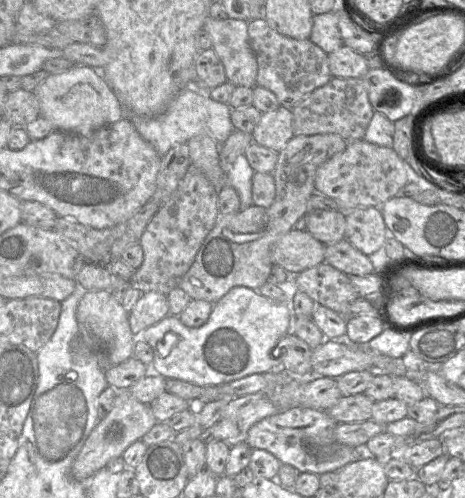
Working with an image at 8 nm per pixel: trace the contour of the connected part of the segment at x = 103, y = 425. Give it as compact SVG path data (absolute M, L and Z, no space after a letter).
M114 389L116 397L110 412L99 419L73 462L71 474L76 480L83 480L92 476L106 467L110 460L122 456L133 442L141 440L158 422L148 404L134 398L127 389Z

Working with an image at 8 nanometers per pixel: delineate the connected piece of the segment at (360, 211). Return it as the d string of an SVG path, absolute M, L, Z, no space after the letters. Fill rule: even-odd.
M380 207L357 208L345 213L345 239L370 256L385 244L386 225Z

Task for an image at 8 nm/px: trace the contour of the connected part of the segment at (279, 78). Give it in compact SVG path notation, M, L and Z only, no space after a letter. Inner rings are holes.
M264 17L248 22L248 36L258 66L256 85L274 93L281 106L292 109L332 78L328 54L310 39L296 40L282 35Z

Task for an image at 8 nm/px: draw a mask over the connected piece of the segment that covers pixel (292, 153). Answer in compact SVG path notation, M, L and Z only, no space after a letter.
M316 134L293 136L284 149L278 152L276 167L272 173L275 181L275 198L269 207L251 205L236 213L220 214L214 227L201 244L195 260L183 276L180 287L191 299L216 303L232 288L244 286L258 291L268 281L272 268L271 253L274 244L290 230L298 219L309 212L309 199L315 193L315 175L317 169L335 154L345 150L347 141L337 134Z

